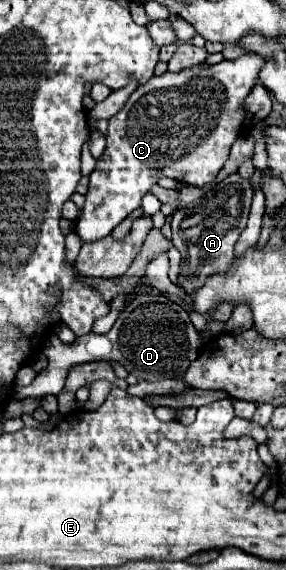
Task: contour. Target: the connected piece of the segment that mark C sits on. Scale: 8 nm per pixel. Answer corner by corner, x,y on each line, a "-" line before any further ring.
244,53
242,57
238,57
238,59
234,59
234,61
222,61
222,63
218,63
218,65
206,65
206,63
194,65
194,67
188,67
188,69
184,69
184,71
180,71
180,73
164,73
162,77
152,77
152,79
148,79
148,83
140,85
140,87
130,95
130,99
126,101
126,105
110,119
110,131
108,131
108,135
106,135
106,149
104,149
102,157
96,161
96,169
90,173
90,189
88,189
88,193
86,193
86,203
84,203
84,207
82,207
82,217
78,217
78,221
76,221
76,225
74,225
76,233
80,235
80,239
82,239
82,241
98,241
98,239
102,239
102,237
108,237
110,231
112,231
122,219
126,219
134,209
140,207
142,197
156,185
156,181
158,181
160,177
170,177
170,179
176,179
176,181
182,181
182,183
188,183
188,185
196,185
196,187
202,187
204,183
214,181
216,175
218,175
218,171
224,167
224,163
226,163
226,159
228,159
228,153
230,153
232,143
234,143
234,141
242,135
242,131
244,131
244,121
248,119
248,111
246,111
246,107
244,107
244,101
246,101
248,93
252,91
252,87
258,83
258,73
260,73
262,67
264,67
264,59
262,59
260,55
256,55
256,53

